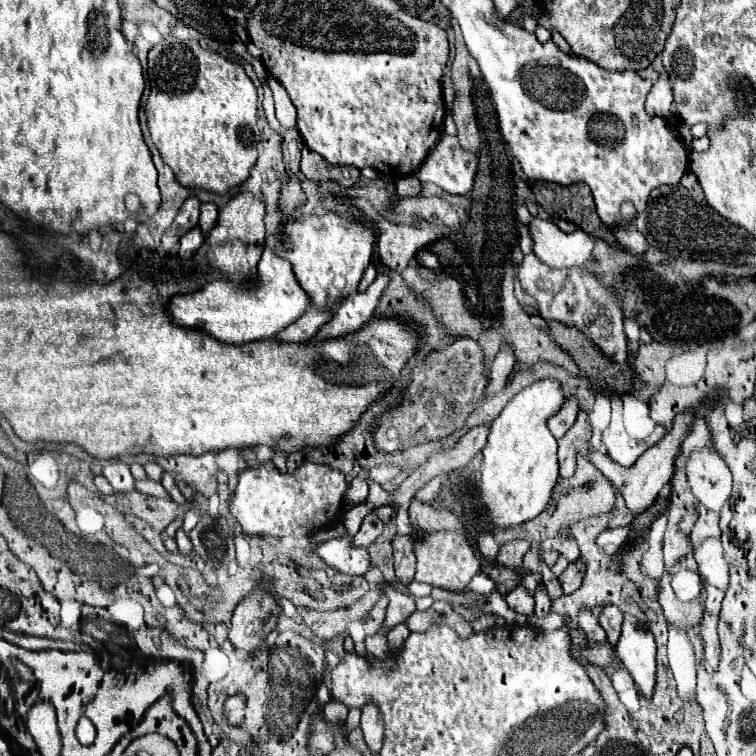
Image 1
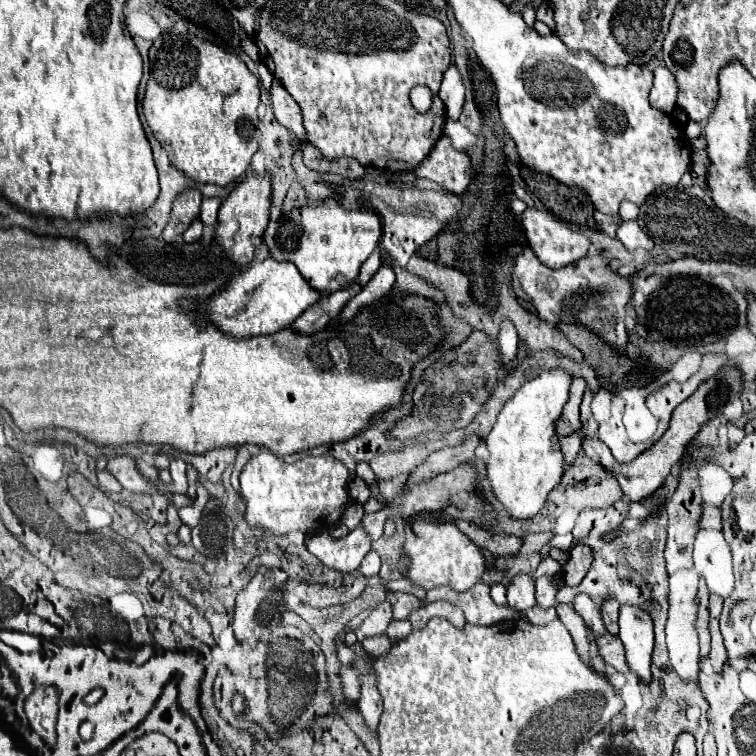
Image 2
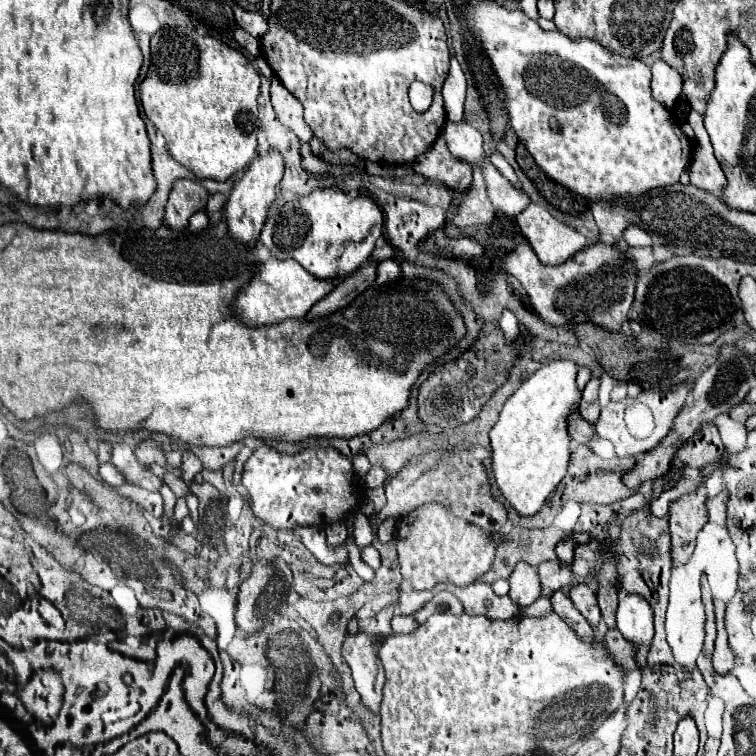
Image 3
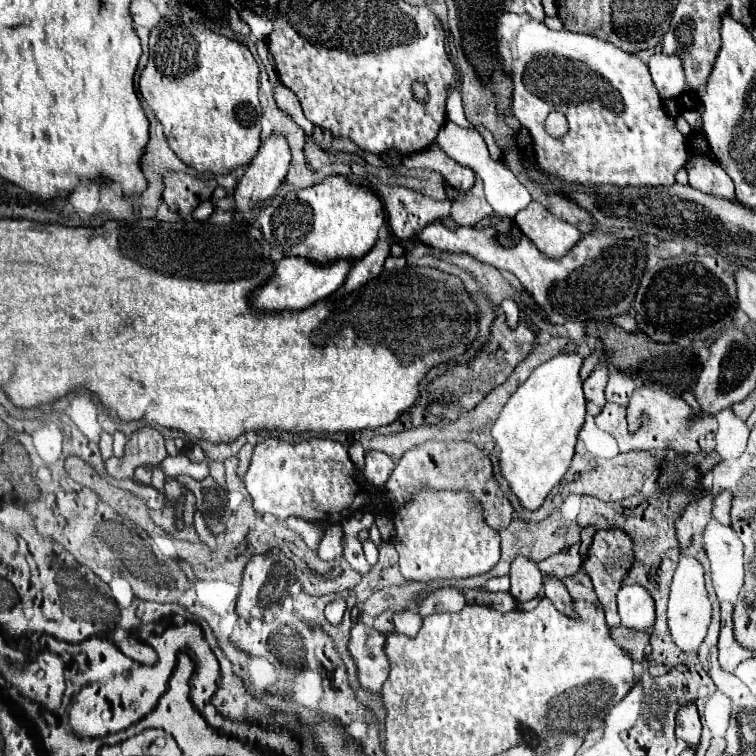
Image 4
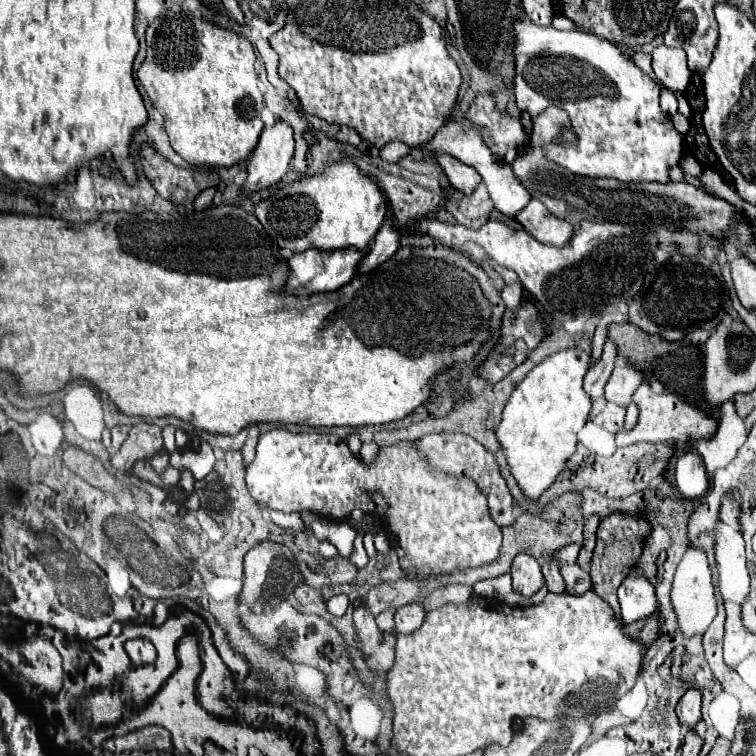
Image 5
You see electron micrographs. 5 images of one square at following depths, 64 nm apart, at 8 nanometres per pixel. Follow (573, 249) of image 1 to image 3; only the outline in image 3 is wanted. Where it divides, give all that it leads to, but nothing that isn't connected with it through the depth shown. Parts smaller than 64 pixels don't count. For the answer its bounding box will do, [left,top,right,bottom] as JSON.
[516,204,588,264]

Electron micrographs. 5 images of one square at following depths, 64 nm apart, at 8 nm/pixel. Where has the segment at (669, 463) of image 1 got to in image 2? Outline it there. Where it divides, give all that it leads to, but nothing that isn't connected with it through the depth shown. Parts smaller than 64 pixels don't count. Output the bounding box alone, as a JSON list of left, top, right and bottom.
[582,364,744,502]

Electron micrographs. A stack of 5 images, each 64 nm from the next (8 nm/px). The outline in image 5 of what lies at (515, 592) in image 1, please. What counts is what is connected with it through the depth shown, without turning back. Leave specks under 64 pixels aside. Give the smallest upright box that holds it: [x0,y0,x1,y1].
[512,554,544,596]

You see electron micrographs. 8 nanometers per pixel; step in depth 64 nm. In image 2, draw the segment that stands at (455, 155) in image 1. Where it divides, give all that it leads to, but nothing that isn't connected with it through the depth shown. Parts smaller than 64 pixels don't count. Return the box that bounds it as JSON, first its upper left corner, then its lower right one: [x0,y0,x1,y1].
[416,136,474,194]

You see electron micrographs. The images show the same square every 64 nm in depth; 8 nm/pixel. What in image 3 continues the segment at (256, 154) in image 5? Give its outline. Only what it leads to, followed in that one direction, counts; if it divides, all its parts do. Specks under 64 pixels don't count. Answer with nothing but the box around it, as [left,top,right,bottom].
[224,150,284,244]

